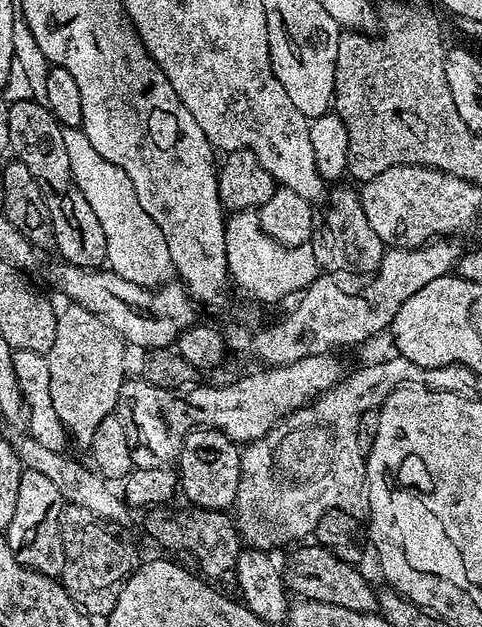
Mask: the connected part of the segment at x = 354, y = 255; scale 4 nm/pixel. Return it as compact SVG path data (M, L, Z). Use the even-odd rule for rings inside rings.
M337 187L328 192L329 208L325 211L325 227L329 230L329 235L333 239L312 240L311 246L315 253L315 261L322 272L334 275L335 273L351 273L369 277L376 272L377 267L383 261L386 253L386 245L367 225L367 215L361 208L361 196L356 190L349 187Z

